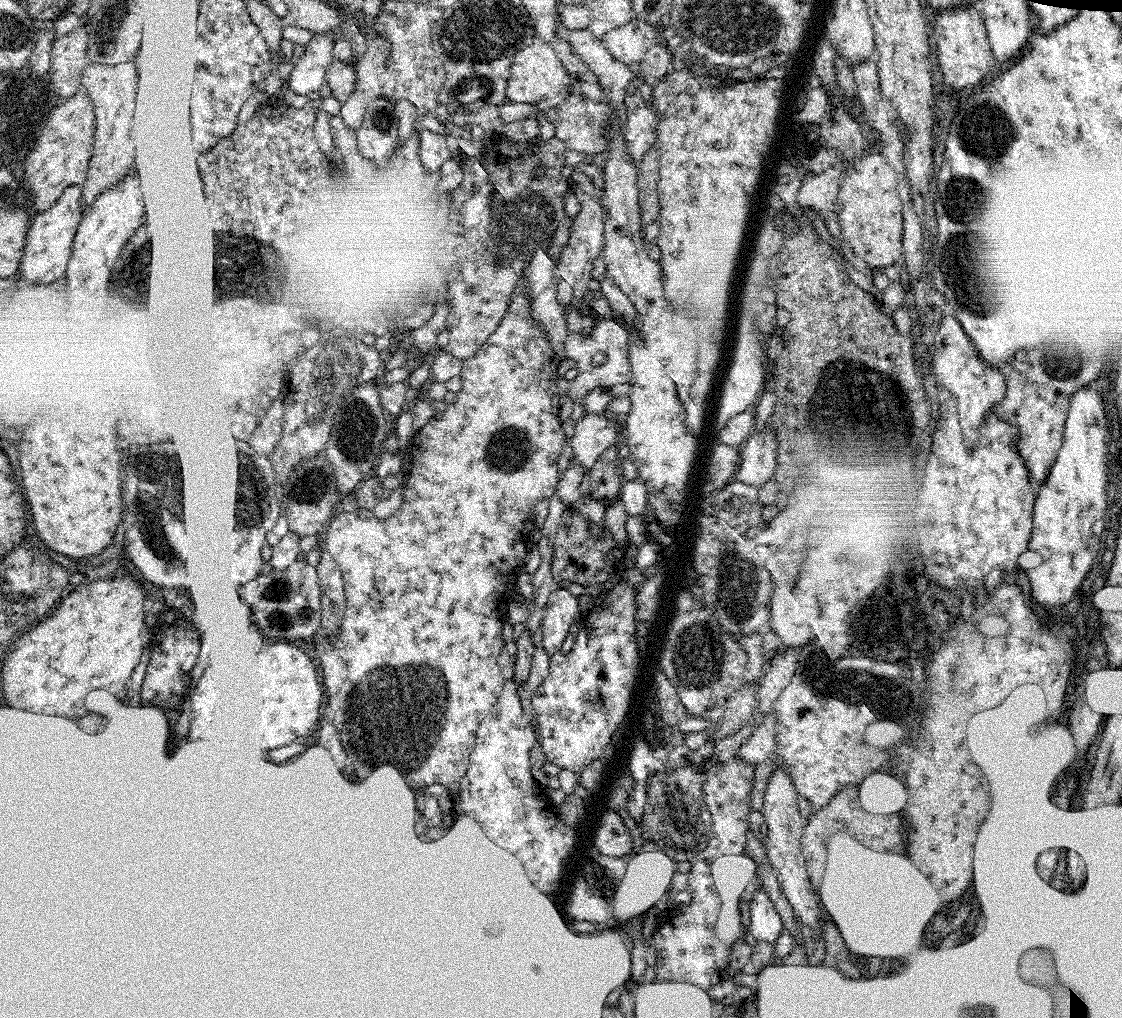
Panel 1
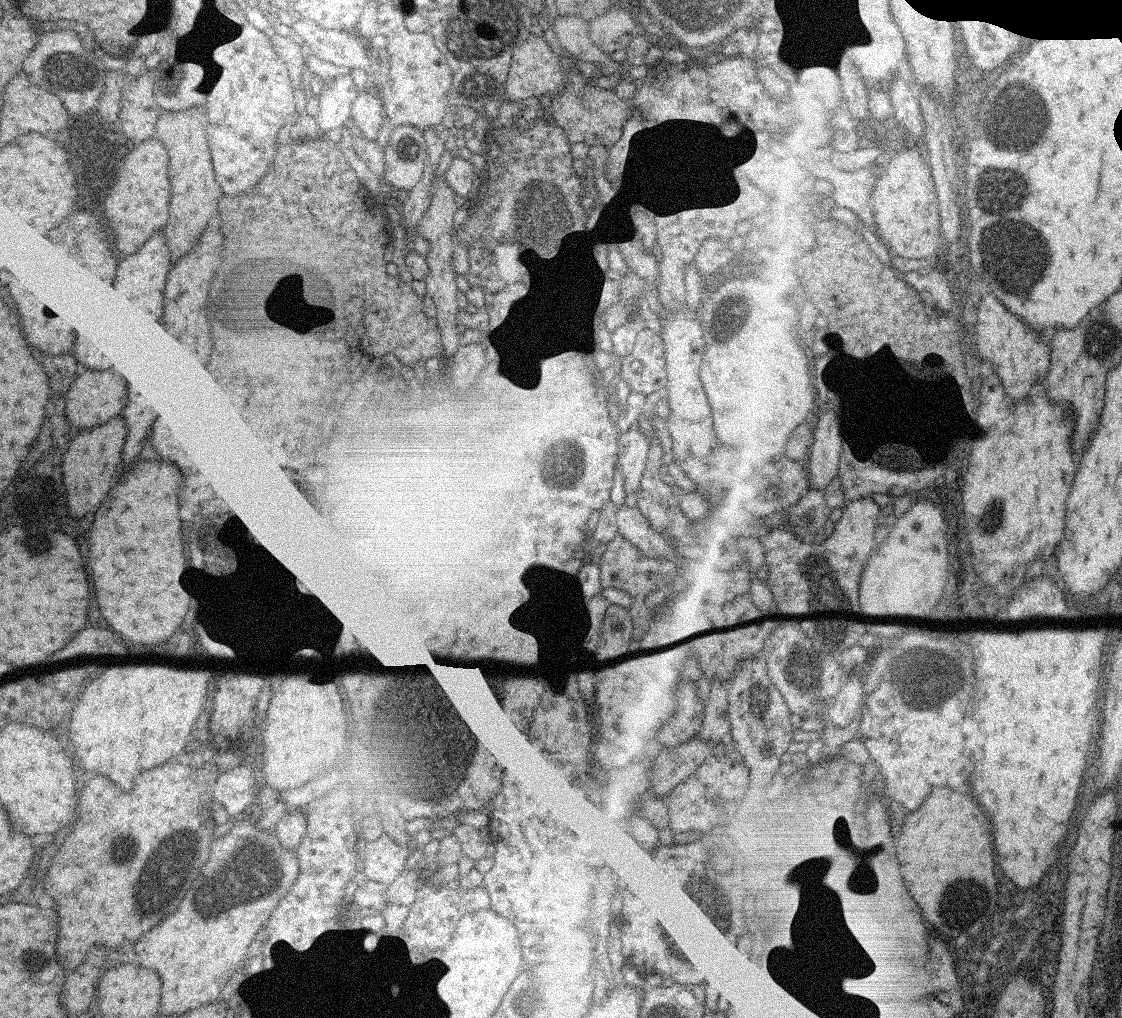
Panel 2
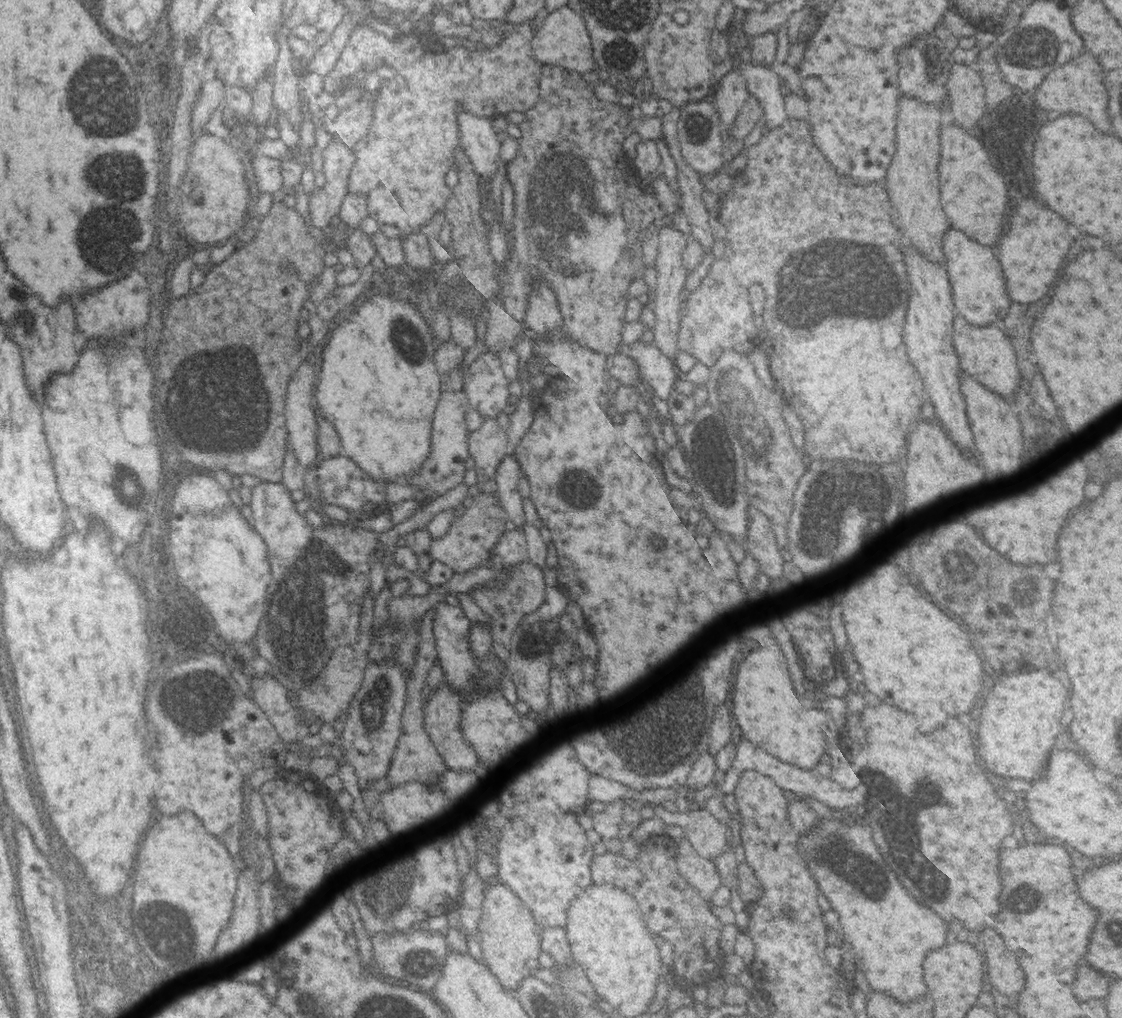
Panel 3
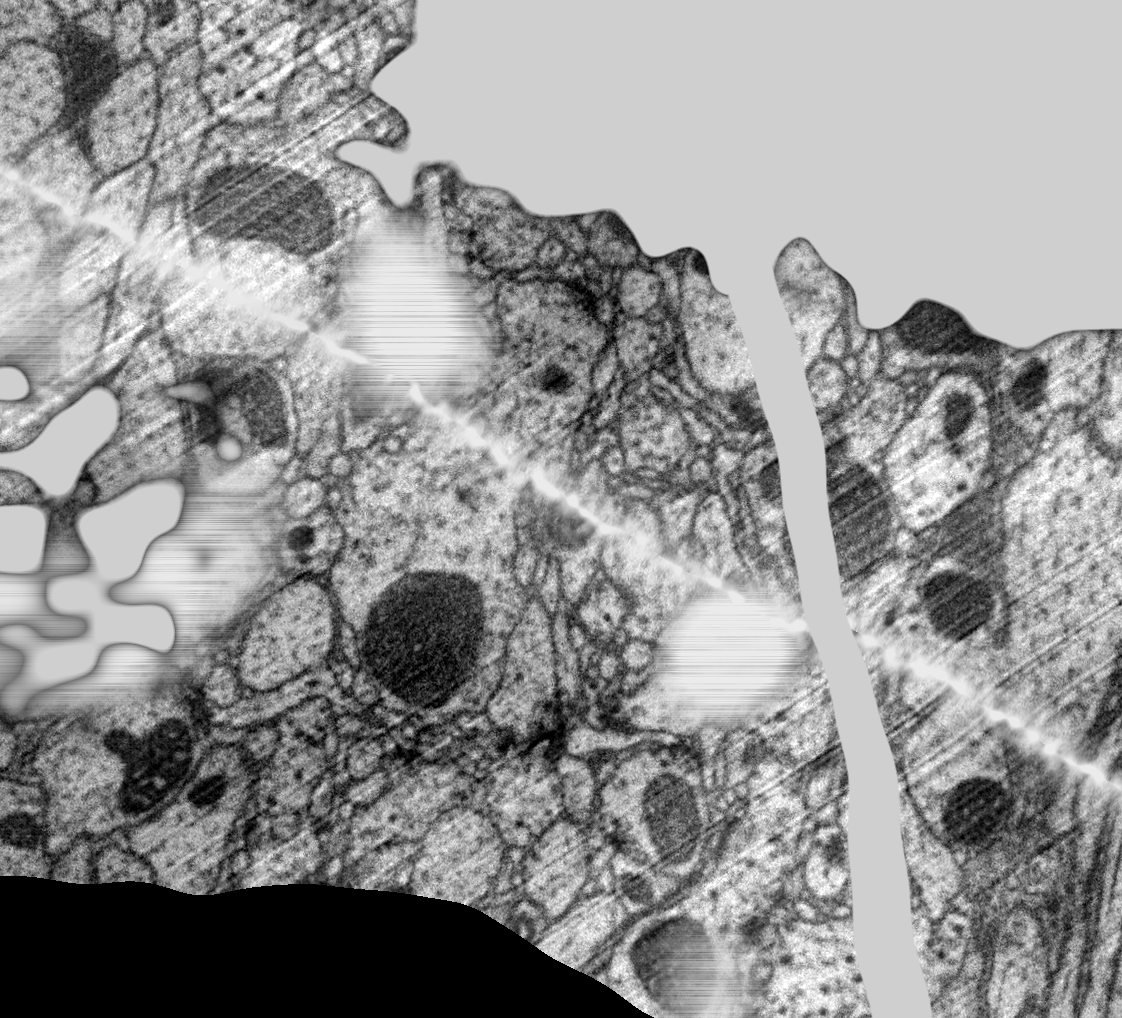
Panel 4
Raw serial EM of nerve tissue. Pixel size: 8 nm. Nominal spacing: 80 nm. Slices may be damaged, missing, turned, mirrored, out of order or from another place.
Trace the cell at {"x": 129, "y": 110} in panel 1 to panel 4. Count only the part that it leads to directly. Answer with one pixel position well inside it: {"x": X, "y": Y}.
{"x": 183, "y": 116}

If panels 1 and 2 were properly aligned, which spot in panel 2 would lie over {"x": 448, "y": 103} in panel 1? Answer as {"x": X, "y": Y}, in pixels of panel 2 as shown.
{"x": 458, "y": 104}

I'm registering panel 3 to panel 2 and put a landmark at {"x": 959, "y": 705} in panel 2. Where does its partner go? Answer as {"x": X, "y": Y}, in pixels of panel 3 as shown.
{"x": 161, "y": 722}

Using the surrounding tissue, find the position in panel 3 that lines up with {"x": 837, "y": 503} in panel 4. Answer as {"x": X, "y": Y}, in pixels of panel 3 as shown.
{"x": 322, "y": 609}

